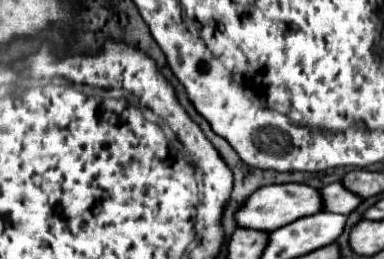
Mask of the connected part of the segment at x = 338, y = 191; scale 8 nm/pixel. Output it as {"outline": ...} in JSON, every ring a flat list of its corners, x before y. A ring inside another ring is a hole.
{"outline":[[340,182,324,186,320,190,320,194,322,194,322,202,326,202,324,210,326,212,336,212,336,214,350,214,362,202,358,196,354,196,350,190,346,190]]}

